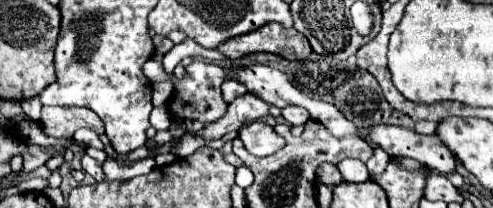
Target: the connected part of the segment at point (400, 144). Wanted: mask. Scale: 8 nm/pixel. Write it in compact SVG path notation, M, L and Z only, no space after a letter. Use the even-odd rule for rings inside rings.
M372 125L364 131L366 141L382 147L392 157L412 157L444 175L456 167L456 157L438 135L420 135L396 125Z

